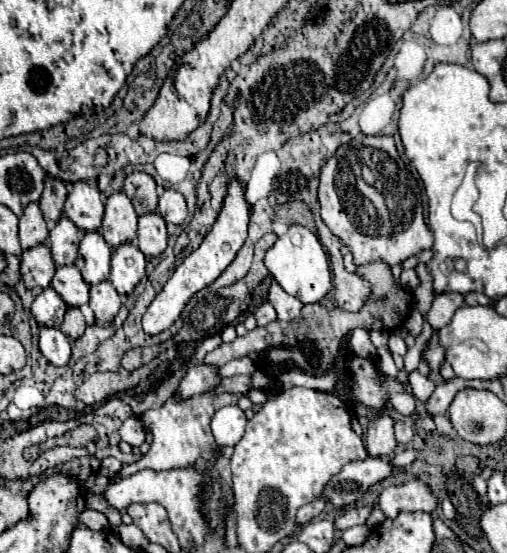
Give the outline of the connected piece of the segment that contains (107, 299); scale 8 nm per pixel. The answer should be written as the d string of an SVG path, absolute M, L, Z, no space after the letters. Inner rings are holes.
M108 280L90 286L90 308L94 310L96 320L110 324L120 306L122 306L120 294L116 294L116 288Z

